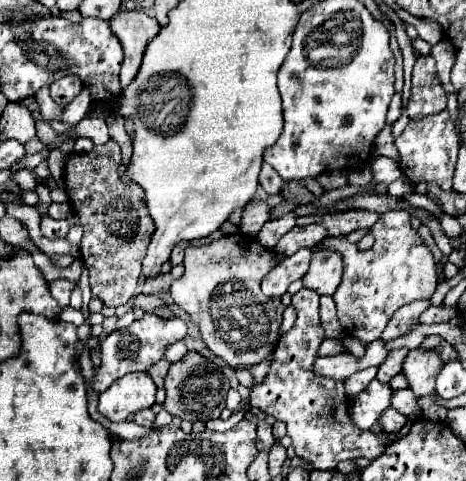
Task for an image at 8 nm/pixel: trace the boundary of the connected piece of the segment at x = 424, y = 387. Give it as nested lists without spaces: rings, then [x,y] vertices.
[[[417,347],[417,349],[409,351],[405,365],[403,365],[403,373],[407,375],[407,379],[411,383],[411,391],[417,397],[429,395],[435,389],[435,379],[443,365],[445,365],[445,361],[441,359],[441,355],[435,349]]]

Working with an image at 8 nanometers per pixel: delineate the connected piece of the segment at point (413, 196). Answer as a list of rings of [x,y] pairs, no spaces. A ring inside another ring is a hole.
[[[409,193],[409,195],[405,195],[405,201],[409,201],[413,207],[421,207],[421,209],[427,209],[427,211],[431,211],[431,213],[435,213],[435,215],[439,215],[441,211],[439,211],[439,207],[427,197],[427,195],[419,195],[419,193]]]

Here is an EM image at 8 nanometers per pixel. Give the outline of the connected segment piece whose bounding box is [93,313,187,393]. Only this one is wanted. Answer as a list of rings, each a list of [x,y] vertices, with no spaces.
[[[145,313],[141,319],[133,321],[129,327],[113,331],[99,345],[101,365],[95,369],[93,389],[97,393],[101,393],[103,389],[107,389],[111,383],[115,383],[117,379],[121,379],[127,373],[147,371],[151,365],[155,365],[159,359],[163,359],[167,345],[181,341],[185,335],[187,335],[185,321],[181,321],[179,317],[163,319],[163,317],[155,315],[155,313]]]

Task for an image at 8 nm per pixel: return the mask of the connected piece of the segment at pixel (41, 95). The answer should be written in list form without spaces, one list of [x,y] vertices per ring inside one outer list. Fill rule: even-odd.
[[[43,87],[35,93],[35,99],[39,103],[39,113],[43,115],[45,121],[51,121],[51,119],[61,119],[61,113],[63,113],[63,107],[59,107],[51,95],[49,95],[49,89]]]

